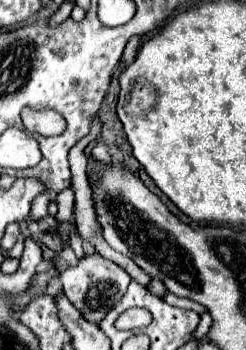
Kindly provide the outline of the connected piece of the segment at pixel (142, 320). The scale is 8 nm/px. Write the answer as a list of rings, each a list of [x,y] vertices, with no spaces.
[[[129,308],[117,318],[115,327],[118,330],[134,330],[149,326],[149,324],[151,324],[151,312],[143,308]]]

